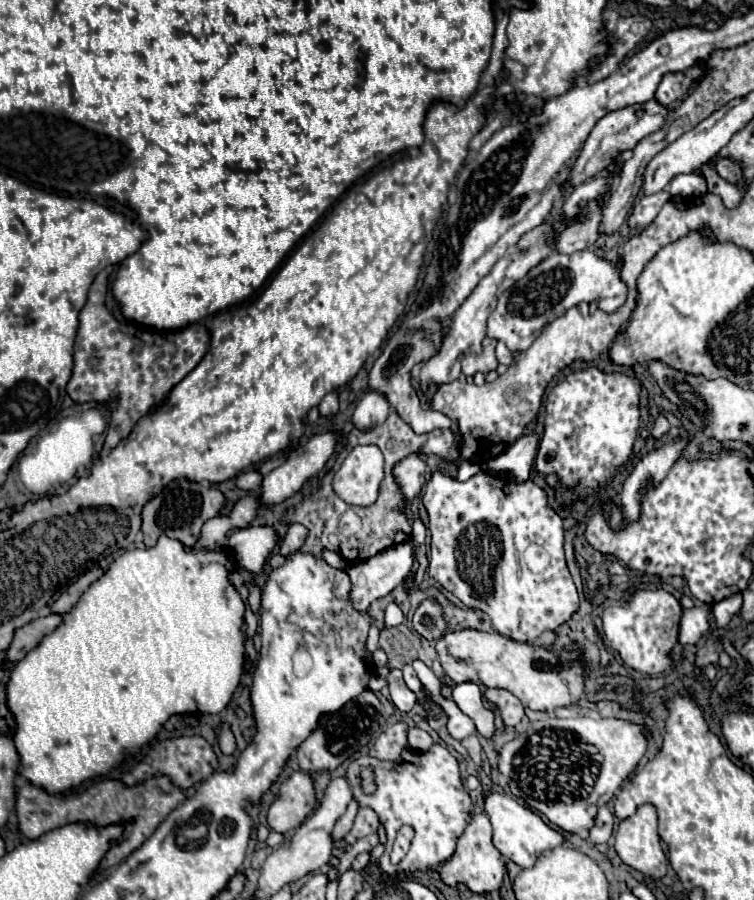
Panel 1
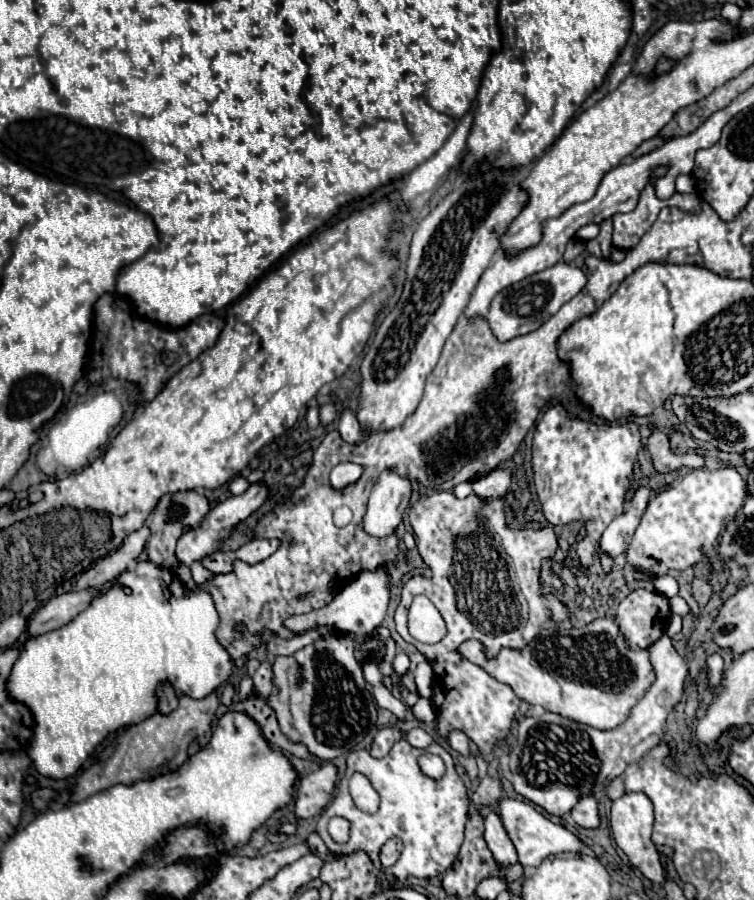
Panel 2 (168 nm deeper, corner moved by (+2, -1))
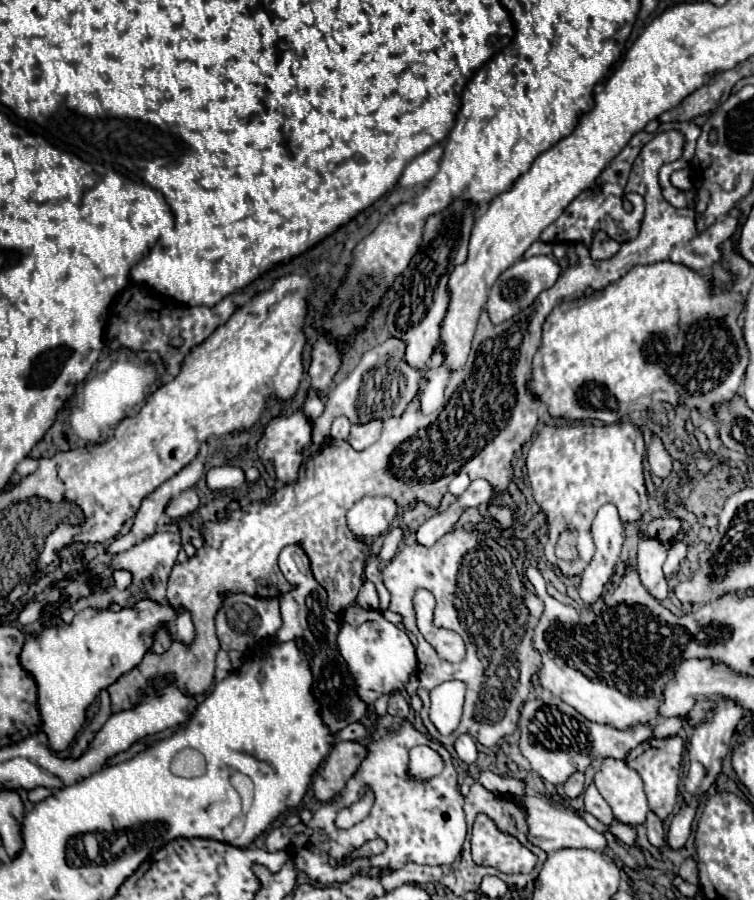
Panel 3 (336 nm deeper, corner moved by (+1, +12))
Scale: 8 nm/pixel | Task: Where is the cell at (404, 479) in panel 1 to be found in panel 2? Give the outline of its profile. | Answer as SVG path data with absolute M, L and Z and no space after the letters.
M385 469L369 495L363 527L369 535L387 537L395 533L403 511L409 507L413 485L393 469Z

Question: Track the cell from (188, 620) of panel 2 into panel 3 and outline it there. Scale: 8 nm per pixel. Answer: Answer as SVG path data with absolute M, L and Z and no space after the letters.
M142 600L136 608L124 608L120 612L110 612L108 608L94 612L92 608L86 608L76 614L72 624L56 624L44 628L38 638L28 638L20 660L36 680L42 728L54 752L62 752L70 746L84 724L86 708L102 688L108 688L118 676L122 676L122 672L126 672L126 668L134 668L134 664L142 660L142 652L152 646L154 630L164 622L174 640L186 644L194 640L194 626L186 610L176 612L174 608L154 604L152 600Z

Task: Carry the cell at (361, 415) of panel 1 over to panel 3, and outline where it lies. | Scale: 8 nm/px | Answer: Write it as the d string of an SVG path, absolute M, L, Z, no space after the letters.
M338 416L332 424L332 438L334 440L346 440L348 432L350 432L350 422L346 420L346 416Z

